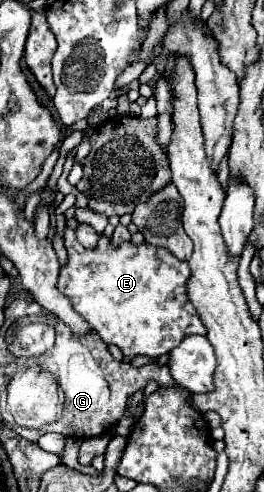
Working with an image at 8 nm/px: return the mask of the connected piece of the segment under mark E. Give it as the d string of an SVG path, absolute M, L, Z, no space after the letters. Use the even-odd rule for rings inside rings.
M65 229L65 247L69 257L59 273L59 291L71 299L75 311L85 317L105 345L117 345L127 361L137 355L157 359L171 353L189 335L207 335L199 313L185 297L191 269L187 269L185 261L167 253L167 249L147 243L133 245L131 241L115 247L105 233L99 233L97 247L91 249L101 251L99 257L83 249L71 229Z

